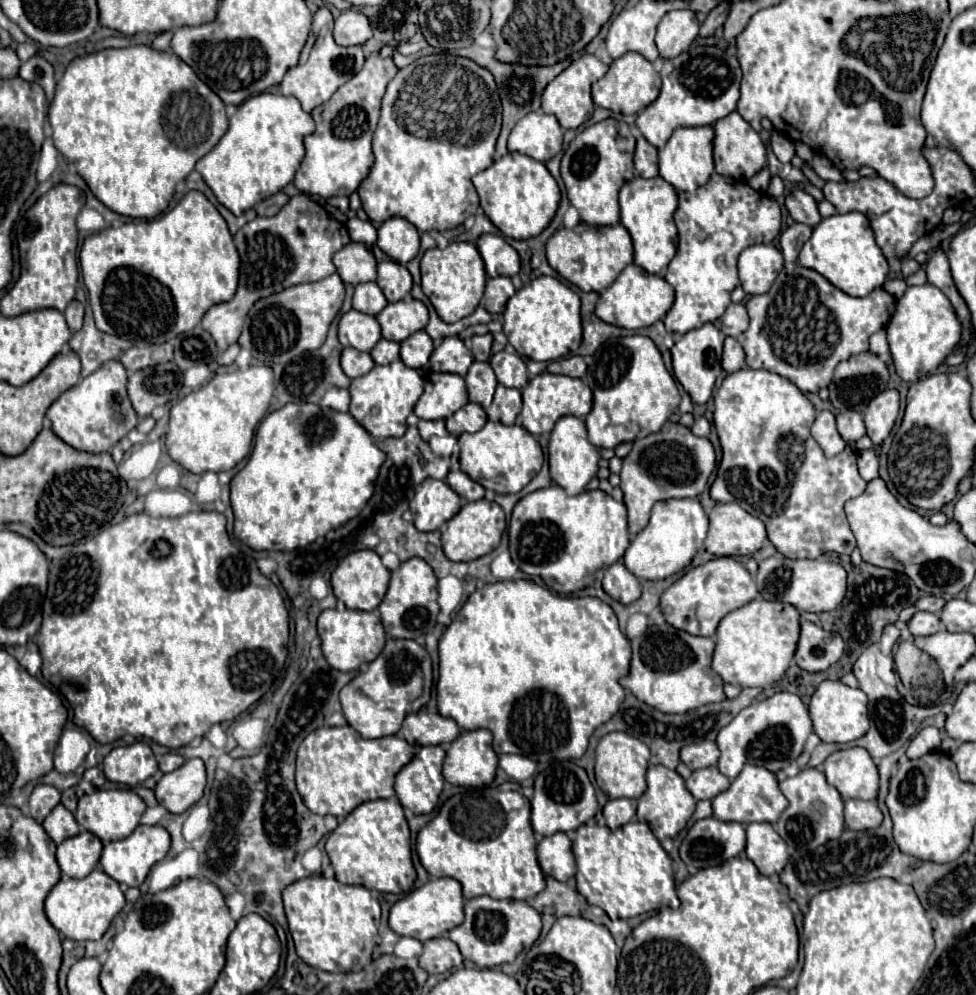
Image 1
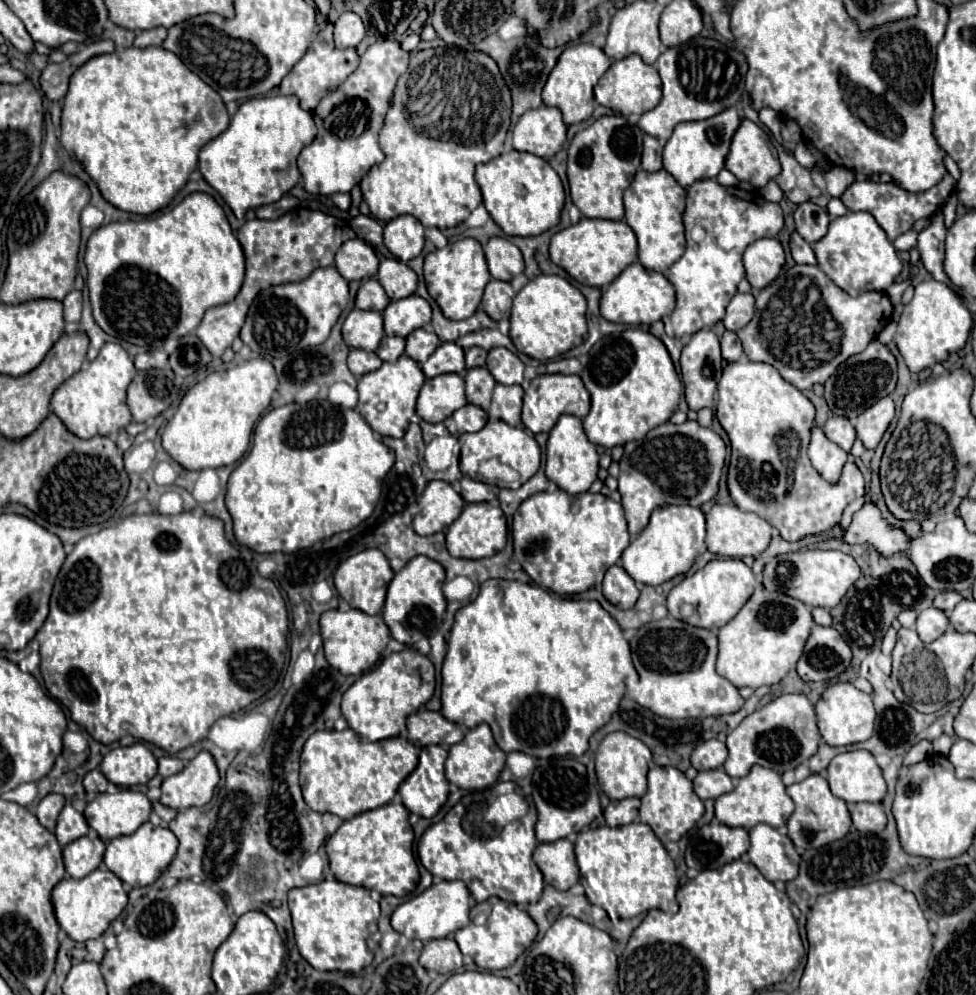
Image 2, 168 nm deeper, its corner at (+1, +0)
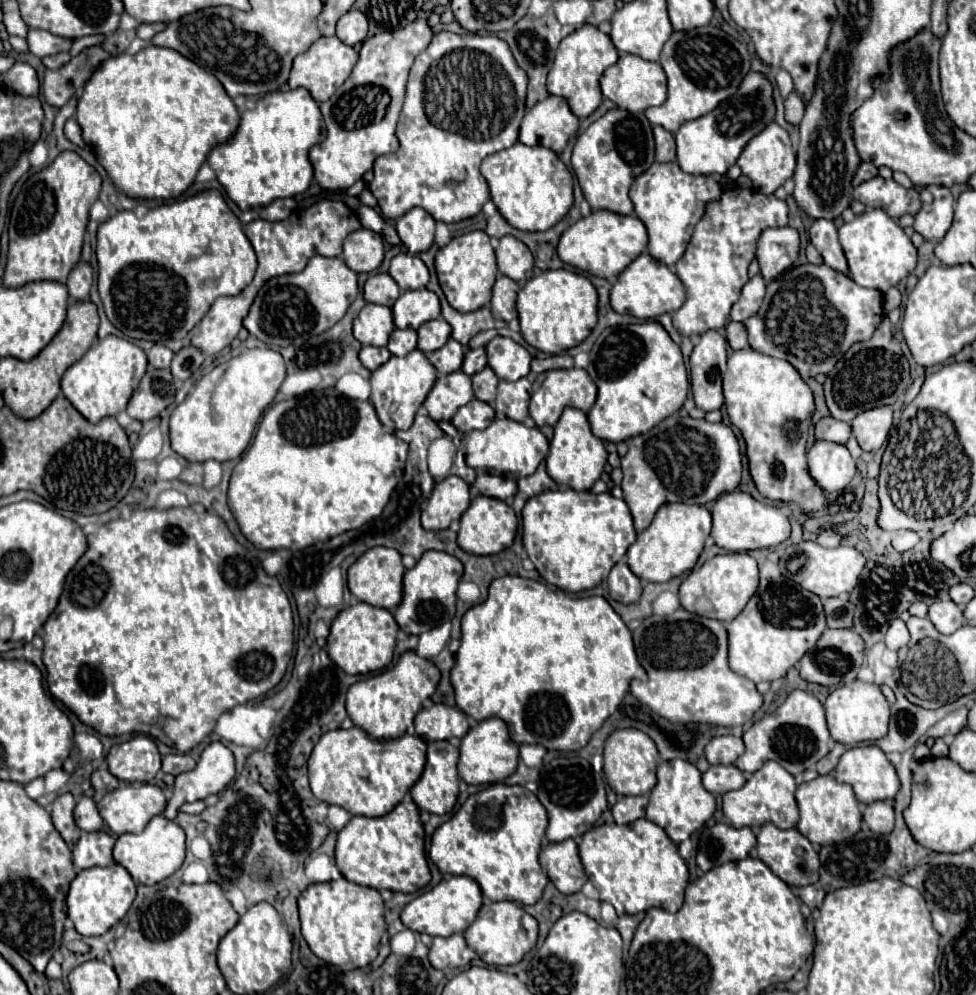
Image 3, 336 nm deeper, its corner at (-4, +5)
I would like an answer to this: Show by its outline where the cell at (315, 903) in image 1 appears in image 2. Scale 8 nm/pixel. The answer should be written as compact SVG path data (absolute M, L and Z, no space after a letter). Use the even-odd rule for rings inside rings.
M323 880L319 884L293 888L289 892L289 910L293 914L295 942L301 956L315 970L339 970L339 972L359 972L373 962L373 952L377 948L377 920L379 920L379 902L371 896L367 888L343 884L339 880Z

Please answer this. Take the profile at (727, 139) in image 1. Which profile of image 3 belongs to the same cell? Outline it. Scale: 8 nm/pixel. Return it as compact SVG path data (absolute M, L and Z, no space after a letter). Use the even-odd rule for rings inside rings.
M774 121L768 123L764 131L752 137L752 141L748 141L748 145L742 149L738 157L738 165L742 173L752 179L754 189L758 189L760 193L774 193L788 177L792 177L796 169L796 157L792 153L792 143L790 143L788 133L778 123Z

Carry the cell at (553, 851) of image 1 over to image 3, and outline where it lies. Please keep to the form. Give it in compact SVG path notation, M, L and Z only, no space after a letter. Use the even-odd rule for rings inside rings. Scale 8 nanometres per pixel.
M574 839L548 843L546 847L542 847L540 865L546 869L550 881L558 887L558 891L566 895L580 891L580 887L588 879L578 857L578 847Z

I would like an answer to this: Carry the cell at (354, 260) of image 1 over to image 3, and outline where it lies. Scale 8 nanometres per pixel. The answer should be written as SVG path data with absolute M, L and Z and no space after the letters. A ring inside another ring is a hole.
M368 229L352 231L344 241L342 259L356 273L370 273L378 269L384 259L382 237Z

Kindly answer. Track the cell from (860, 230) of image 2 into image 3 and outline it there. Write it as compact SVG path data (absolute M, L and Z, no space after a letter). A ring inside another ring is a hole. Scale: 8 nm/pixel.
M866 209L852 221L846 221L838 227L838 237L848 261L848 273L860 287L886 293L890 287L896 287L902 279L906 279L916 267L916 249L910 237L882 209Z

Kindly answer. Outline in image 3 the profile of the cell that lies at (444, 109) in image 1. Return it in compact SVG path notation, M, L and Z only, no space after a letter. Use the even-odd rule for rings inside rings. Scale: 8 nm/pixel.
M448 31L434 35L430 45L416 57L408 75L406 99L396 129L400 147L398 151L382 155L374 161L370 191L378 199L382 215L398 219L408 209L420 207L436 221L444 223L458 223L474 217L482 205L490 201L488 183L480 175L480 163L486 155L512 147L518 141L526 101L526 83L526 73L516 65L508 45L496 35L454 35Z

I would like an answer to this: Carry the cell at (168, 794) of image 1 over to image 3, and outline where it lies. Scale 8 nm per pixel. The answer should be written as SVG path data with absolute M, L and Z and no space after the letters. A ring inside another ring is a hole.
M220 741L210 743L196 767L192 771L180 773L174 781L172 797L168 799L168 805L164 809L164 817L174 819L176 811L182 803L192 803L198 799L206 799L208 795L216 795L222 789L228 787L228 783L234 777L234 755L228 747L224 747Z

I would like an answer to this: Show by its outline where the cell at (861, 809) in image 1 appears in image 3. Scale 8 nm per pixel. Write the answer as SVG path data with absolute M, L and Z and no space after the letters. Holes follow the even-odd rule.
M886 801L868 803L862 809L862 817L874 833L890 833L894 829L894 809Z

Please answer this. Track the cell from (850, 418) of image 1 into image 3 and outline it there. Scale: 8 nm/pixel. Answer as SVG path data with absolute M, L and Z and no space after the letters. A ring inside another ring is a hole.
M824 417L816 423L816 439L826 439L834 443L846 443L852 435L852 427L846 421L838 421L834 417Z

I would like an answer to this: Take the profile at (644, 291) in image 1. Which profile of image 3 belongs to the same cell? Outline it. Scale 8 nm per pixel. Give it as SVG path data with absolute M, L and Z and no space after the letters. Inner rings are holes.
M642 253L638 259L634 259L618 277L618 281L612 285L610 291L610 305L616 313L628 313L638 319L656 319L664 313L672 313L680 309L684 303L686 293L682 281L676 277L674 271L670 271L664 263L652 259L648 253Z

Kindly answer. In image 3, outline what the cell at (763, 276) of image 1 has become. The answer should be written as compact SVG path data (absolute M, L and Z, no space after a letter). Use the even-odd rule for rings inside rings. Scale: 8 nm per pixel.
M792 227L764 229L758 239L756 259L760 263L760 275L766 281L772 281L776 275L786 271L798 257L800 237Z

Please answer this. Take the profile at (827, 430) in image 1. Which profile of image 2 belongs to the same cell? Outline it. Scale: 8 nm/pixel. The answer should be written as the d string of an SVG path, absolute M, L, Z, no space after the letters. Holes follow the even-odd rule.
M813 428L811 432L811 444L809 444L809 460L813 468L831 484L835 484L841 476L841 470L845 462L849 460L849 454L845 450L839 450L835 442L831 442L821 428Z

